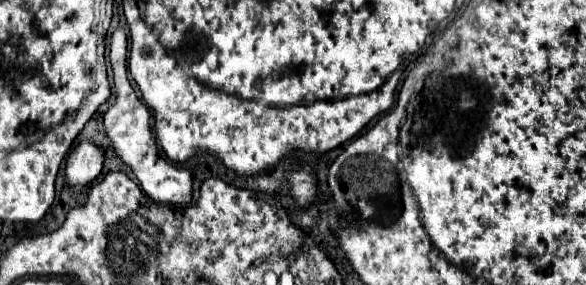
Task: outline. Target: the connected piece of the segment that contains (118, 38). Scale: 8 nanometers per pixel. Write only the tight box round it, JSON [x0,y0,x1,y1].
[103,26,193,204]

